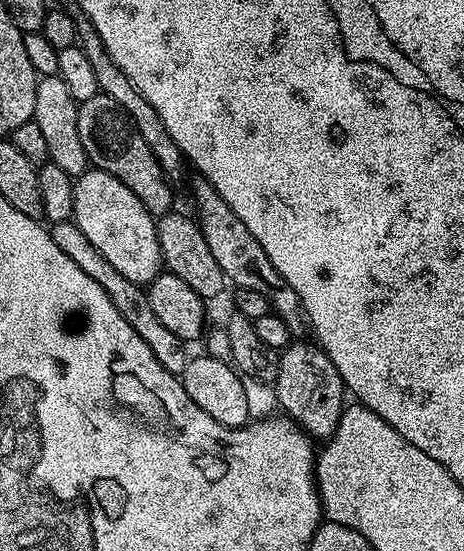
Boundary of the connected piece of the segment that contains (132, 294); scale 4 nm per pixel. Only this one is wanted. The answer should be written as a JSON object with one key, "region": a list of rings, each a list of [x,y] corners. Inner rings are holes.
{"region":[[[72,219],[51,224],[50,230],[54,237],[54,245],[58,245],[58,249],[62,249],[62,253],[66,253],[66,257],[70,257],[70,261],[74,261],[78,269],[83,269],[87,275],[94,277],[94,281],[98,281],[98,285],[102,285],[102,289],[106,289],[106,297],[114,301],[114,309],[118,309],[118,313],[122,313],[122,317],[130,321],[130,329],[134,329],[134,333],[138,333],[138,337],[142,337],[142,341],[150,345],[150,353],[158,357],[162,367],[171,375],[183,376],[190,351],[184,348],[187,347],[185,340],[174,337],[174,333],[170,333],[170,329],[166,329],[166,325],[158,321],[154,309],[150,309],[147,290],[141,284],[132,283],[126,277],[122,277],[122,273],[118,273],[118,269],[114,269],[114,265],[110,265],[110,261],[106,261],[106,257],[102,257],[102,253],[98,253],[98,249],[94,249],[90,241],[86,241],[86,233],[82,233],[82,229],[78,229],[78,225]]]}

